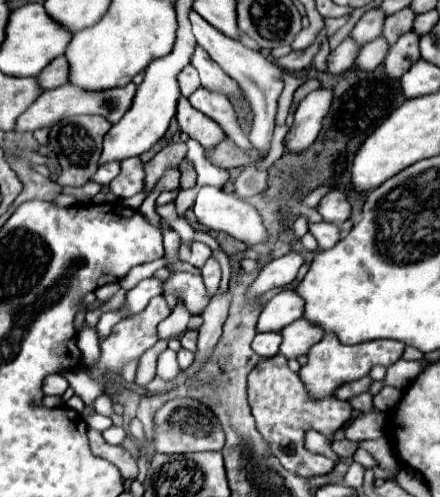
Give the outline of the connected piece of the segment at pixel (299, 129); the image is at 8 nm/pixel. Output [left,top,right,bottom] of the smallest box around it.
[284,87,334,153]

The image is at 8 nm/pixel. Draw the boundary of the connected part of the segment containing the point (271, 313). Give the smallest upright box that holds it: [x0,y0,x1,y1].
[258,289,304,333]

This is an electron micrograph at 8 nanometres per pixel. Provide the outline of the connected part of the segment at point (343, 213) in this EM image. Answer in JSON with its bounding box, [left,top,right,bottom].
[318,189,350,225]

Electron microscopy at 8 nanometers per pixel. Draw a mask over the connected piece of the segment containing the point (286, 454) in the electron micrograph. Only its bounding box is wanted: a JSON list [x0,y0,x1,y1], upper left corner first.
[248,353,352,477]

